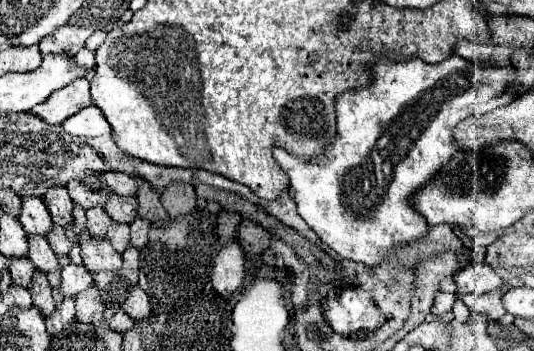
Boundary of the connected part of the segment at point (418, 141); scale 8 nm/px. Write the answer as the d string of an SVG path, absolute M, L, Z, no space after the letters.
M456 54L436 66L418 58L408 62L390 62L384 58L374 64L372 72L374 82L370 86L338 96L338 136L326 148L324 156L304 162L286 150L274 150L276 164L290 178L290 196L298 206L298 214L340 258L362 262L368 268L380 266L394 248L408 246L428 234L428 222L412 208L410 200L454 156L454 126L462 118L492 112L516 98L516 70L512 66L474 66Z

